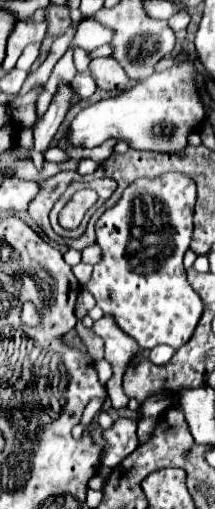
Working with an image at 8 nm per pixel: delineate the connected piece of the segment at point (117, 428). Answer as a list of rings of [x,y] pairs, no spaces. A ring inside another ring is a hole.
[[[117,419],[111,429],[105,429],[103,437],[105,449],[101,453],[101,463],[113,469],[137,449],[137,421]]]

